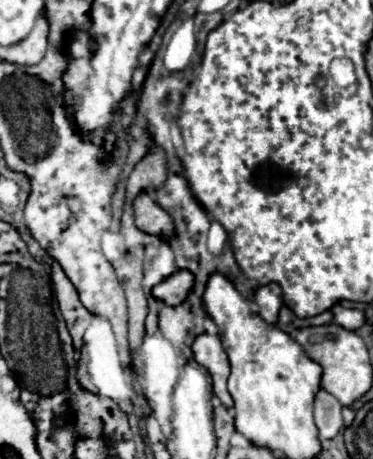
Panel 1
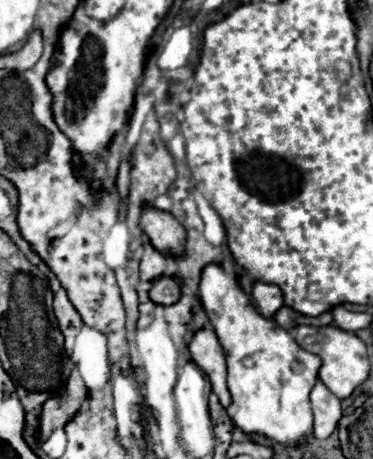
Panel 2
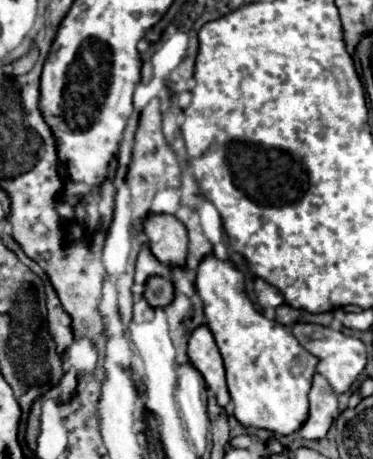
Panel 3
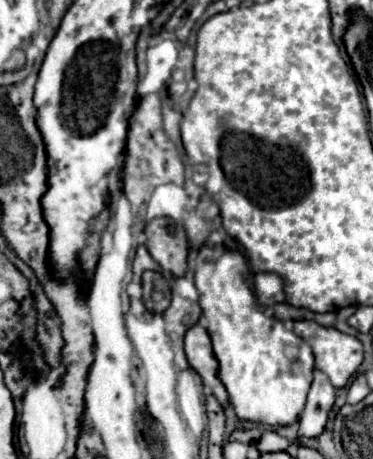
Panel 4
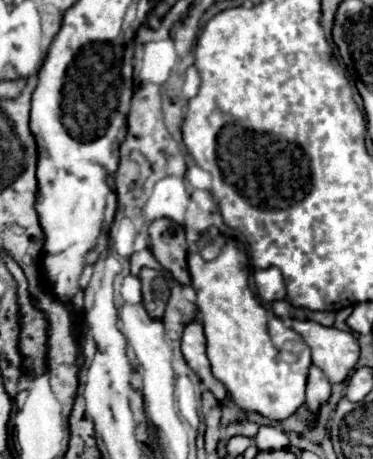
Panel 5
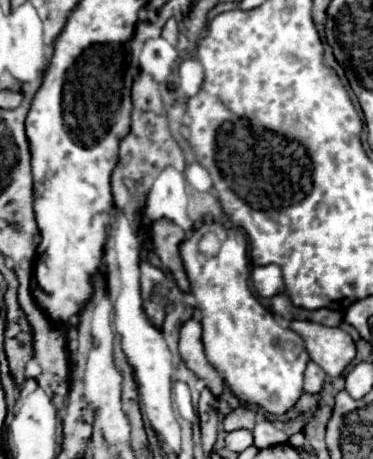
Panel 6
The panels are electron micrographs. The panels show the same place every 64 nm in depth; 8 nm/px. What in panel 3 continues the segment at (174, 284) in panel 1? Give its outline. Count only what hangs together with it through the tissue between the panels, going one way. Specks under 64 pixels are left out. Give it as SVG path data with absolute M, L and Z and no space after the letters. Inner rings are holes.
M150 276L146 280L144 298L152 308L166 308L174 300L174 286L162 276Z

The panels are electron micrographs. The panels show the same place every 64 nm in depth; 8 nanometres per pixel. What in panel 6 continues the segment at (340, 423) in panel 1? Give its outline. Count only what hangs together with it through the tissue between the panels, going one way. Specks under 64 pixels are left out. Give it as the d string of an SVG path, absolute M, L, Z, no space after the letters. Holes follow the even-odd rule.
M308 362L306 366L306 372L304 372L304 390L310 392L310 394L318 394L322 390L322 384L324 384L324 370L318 366L318 364L312 364Z

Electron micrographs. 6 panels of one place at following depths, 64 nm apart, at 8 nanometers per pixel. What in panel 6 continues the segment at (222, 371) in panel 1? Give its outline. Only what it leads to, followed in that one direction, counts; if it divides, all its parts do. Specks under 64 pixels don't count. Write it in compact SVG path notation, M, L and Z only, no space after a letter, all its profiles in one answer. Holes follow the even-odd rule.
M190 318L188 322L182 324L180 328L180 356L184 360L184 364L206 382L206 386L210 388L210 392L214 396L222 394L224 388L224 380L222 376L216 372L216 368L212 368L212 364L208 364L206 356L204 356L204 346L202 346L202 326L196 318Z

